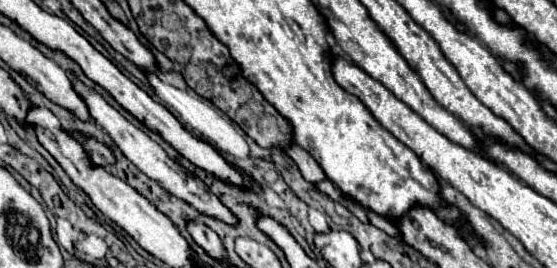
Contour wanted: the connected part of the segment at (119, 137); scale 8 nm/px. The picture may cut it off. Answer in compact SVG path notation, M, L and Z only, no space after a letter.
M73 72L69 74L69 78L71 78L71 84L73 84L73 90L79 94L79 98L83 98L83 102L85 102L85 106L87 106L87 110L89 110L91 120L93 120L95 124L99 124L99 126L113 138L113 142L119 146L119 150L121 150L141 172L145 172L151 180L159 182L167 192L175 194L177 198L181 198L181 200L185 200L185 202L189 202L191 206L195 206L195 208L201 210L203 214L215 216L215 218L219 218L219 220L223 220L223 222L227 222L227 224L235 224L235 222L237 222L237 218L207 190L207 186L205 186L199 178L195 178L191 172L187 172L181 164L173 162L157 142L153 142L143 130L139 130L137 126L133 126L129 120L125 120L119 110L115 110L111 104L107 104L105 98L103 98L101 94L97 94L93 88L87 88Z

